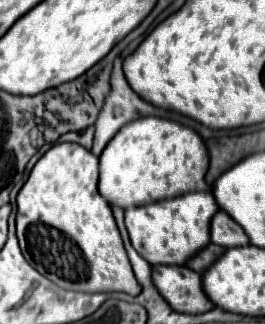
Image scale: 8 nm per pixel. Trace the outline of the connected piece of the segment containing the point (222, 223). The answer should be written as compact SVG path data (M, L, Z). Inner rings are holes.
M219 210L211 220L211 242L223 248L233 248L233 246L247 246L249 238L245 230L231 216L227 216L227 212ZM213 226L215 226L215 232L213 232Z

